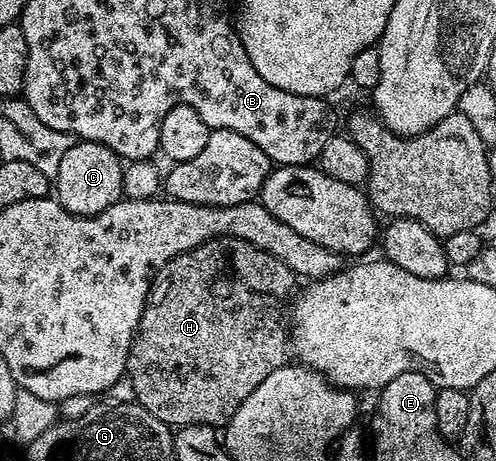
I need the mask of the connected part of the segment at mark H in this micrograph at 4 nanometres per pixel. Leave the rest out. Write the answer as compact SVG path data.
M222 235L218 239L211 239L194 249L184 251L181 255L175 255L152 280L152 288L149 289L148 299L144 303L144 312L140 318L136 336L132 338L130 345L126 379L127 382L132 382L132 391L136 394L133 395L135 402L148 410L154 417L158 417L158 421L168 424L172 429L193 427L194 425L219 428L221 425L227 424L228 419L234 417L238 405L242 405L242 401L246 401L246 397L250 397L250 393L254 393L254 389L258 389L258 385L262 385L262 381L266 381L266 377L270 377L270 373L274 369L285 366L284 354L287 356L290 351L290 335L286 330L285 307L297 283L298 276L289 267L282 265L282 261L278 261L278 257L270 257L270 253L266 253L266 249L258 249L258 245L250 245L250 241L235 239L232 235Z

